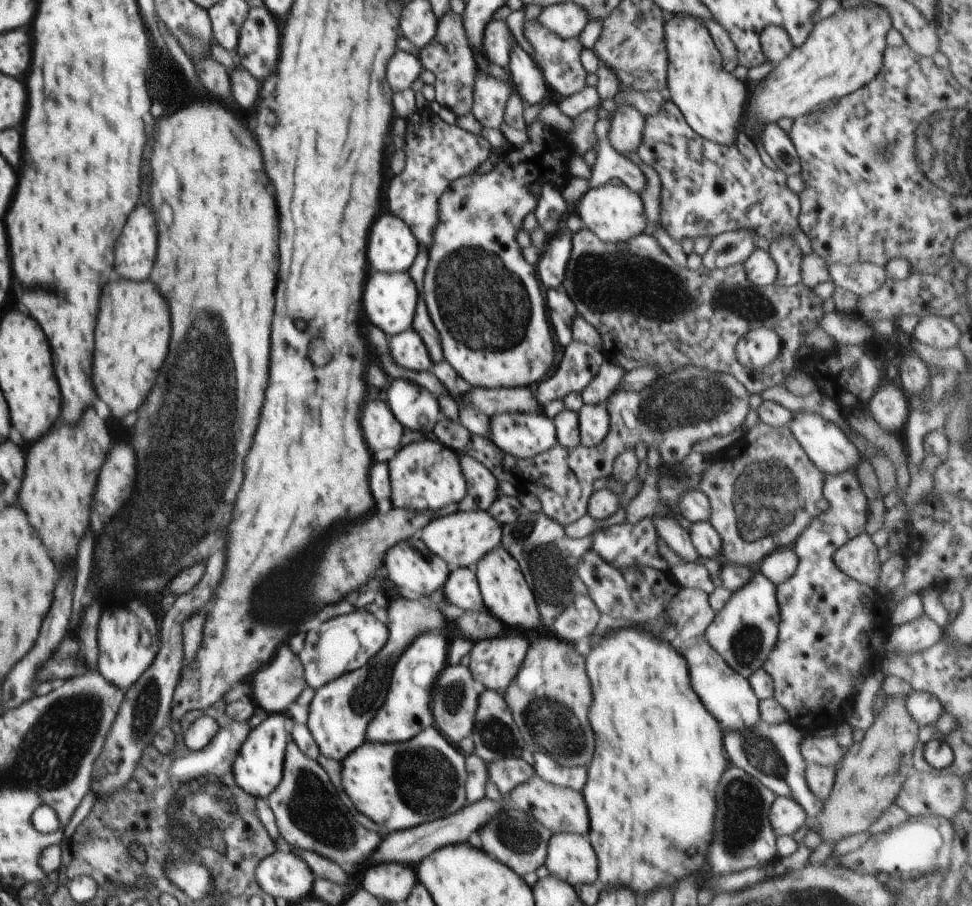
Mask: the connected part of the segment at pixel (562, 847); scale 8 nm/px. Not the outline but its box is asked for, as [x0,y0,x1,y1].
[545,833,602,889]

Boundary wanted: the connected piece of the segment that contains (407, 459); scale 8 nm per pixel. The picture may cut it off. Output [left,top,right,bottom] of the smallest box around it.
[388,437,467,511]

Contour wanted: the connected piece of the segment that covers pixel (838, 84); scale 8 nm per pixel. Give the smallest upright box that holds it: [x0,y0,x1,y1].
[743,2,892,170]

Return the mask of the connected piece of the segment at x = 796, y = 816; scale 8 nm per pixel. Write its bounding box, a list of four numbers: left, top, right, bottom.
[769,796,806,837]

